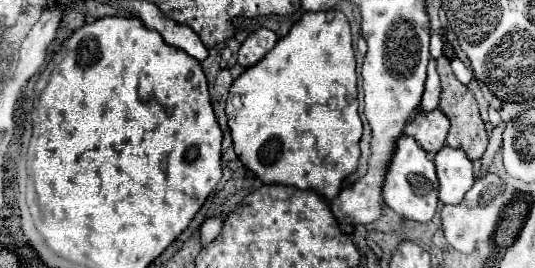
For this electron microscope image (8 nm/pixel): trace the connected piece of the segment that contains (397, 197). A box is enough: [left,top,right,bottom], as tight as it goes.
[382,135,438,223]

